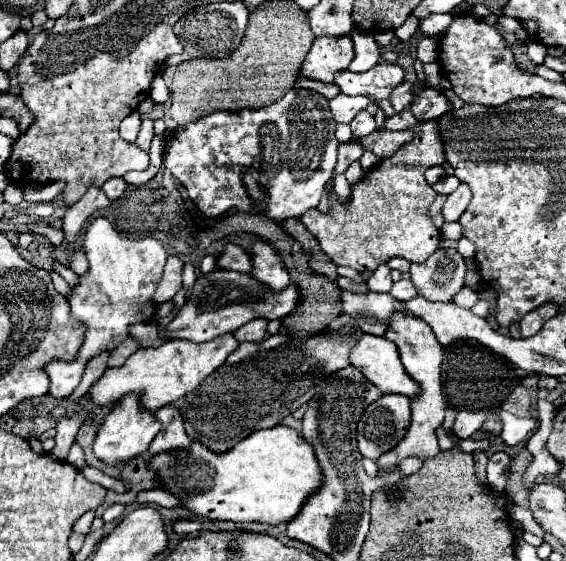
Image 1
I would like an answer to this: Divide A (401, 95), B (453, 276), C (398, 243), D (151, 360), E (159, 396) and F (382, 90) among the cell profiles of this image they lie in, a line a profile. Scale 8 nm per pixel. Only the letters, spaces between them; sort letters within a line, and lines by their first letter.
A
B
C
D E
F

